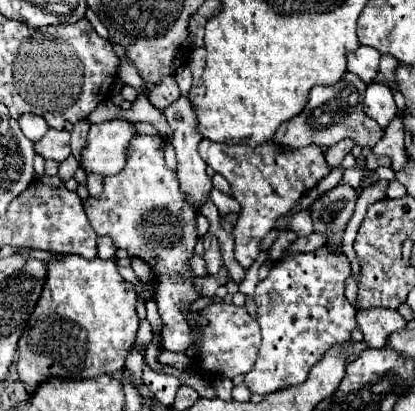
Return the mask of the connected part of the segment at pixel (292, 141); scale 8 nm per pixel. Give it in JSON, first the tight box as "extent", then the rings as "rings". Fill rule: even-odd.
{"extent":[273,73,383,149],"rings":[[[345,73],[343,79],[331,87],[315,87],[309,95],[309,105],[297,117],[277,129],[273,137],[275,145],[285,149],[299,149],[311,143],[319,147],[331,147],[349,137],[361,147],[375,147],[377,141],[383,137],[383,129],[373,123],[361,109],[361,97],[365,95],[365,89],[365,83],[353,73]]]}

